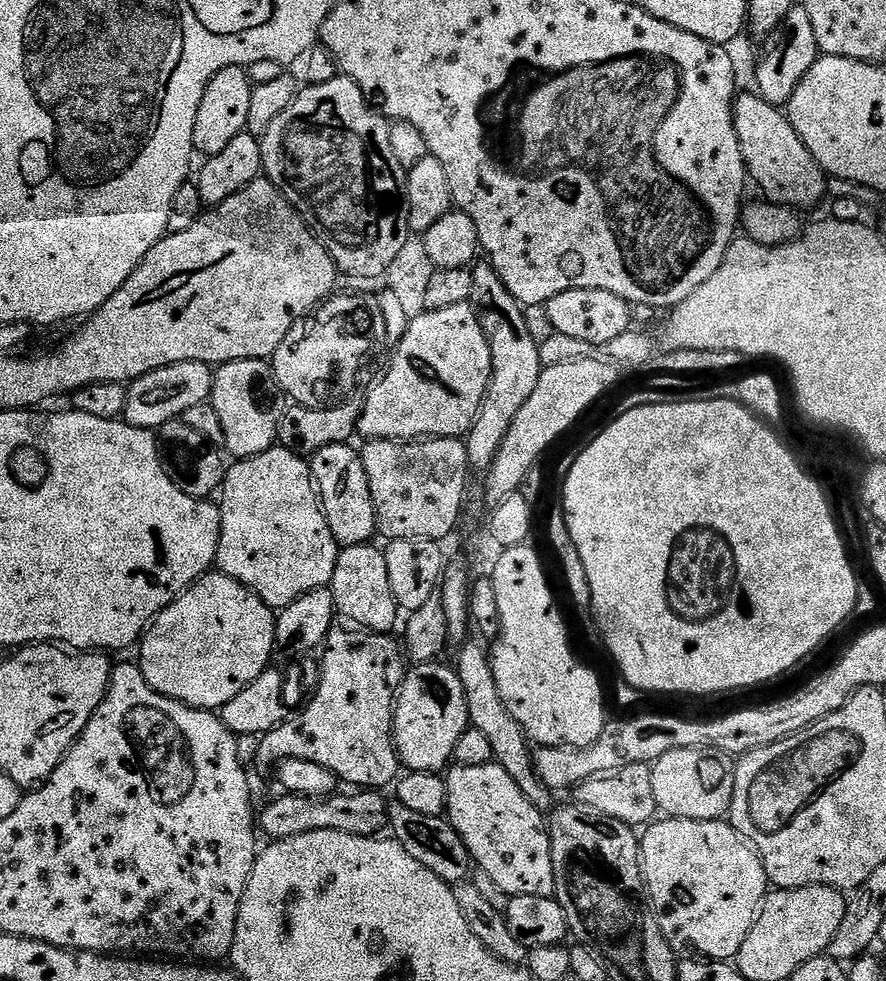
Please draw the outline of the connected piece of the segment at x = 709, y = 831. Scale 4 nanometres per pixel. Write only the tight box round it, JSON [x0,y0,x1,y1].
[640,818,770,962]

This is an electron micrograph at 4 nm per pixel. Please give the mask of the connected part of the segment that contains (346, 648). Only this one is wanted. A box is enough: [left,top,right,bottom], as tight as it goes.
[255,615,406,790]

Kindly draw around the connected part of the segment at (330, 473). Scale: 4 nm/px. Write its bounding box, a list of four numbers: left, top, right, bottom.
[310,443,377,548]

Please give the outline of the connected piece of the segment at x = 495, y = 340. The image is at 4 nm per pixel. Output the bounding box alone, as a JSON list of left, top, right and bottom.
[466,263,542,474]

